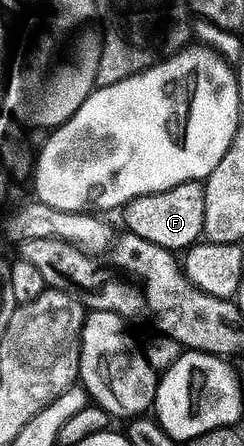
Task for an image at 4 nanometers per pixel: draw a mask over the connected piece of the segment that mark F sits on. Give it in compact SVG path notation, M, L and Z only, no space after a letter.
M204 182L178 184L166 192L138 196L123 207L124 230L142 240L171 252L187 252L204 238L206 224L206 185Z

